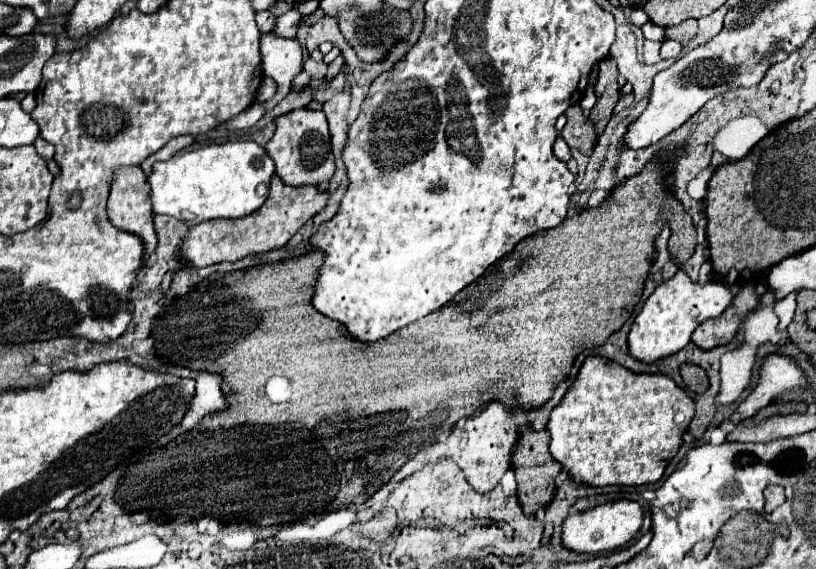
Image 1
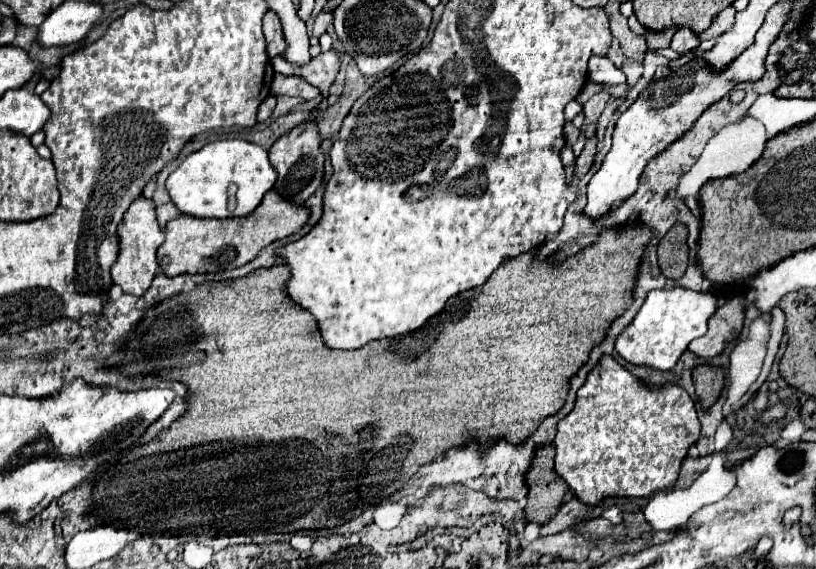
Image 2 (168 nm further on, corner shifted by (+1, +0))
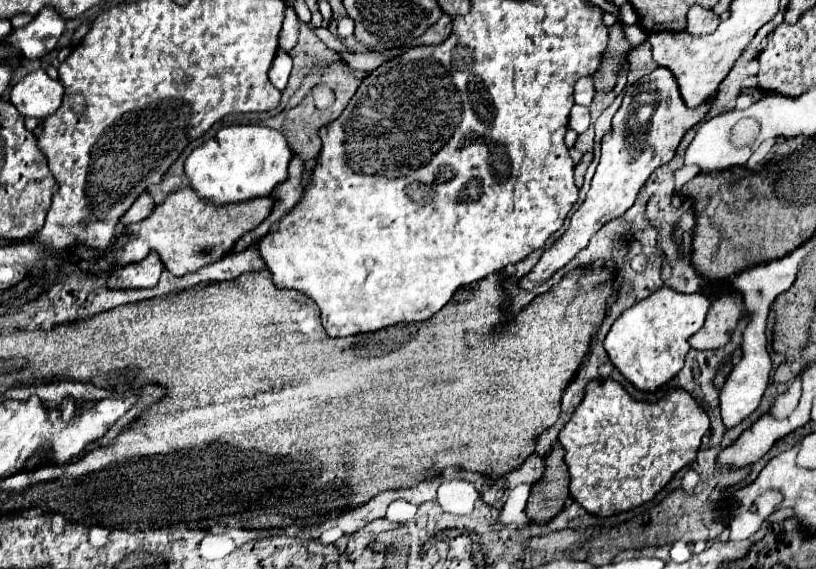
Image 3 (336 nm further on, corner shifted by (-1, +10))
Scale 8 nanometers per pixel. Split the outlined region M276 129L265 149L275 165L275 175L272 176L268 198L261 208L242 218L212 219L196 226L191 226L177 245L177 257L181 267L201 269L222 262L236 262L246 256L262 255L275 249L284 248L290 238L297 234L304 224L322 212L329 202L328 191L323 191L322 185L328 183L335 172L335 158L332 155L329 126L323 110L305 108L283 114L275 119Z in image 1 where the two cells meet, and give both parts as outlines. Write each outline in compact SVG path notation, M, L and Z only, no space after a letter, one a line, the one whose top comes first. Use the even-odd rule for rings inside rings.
M305 108L283 114L275 119L276 129L265 149L275 165L275 175L287 186L322 188L335 172L329 126L323 110Z
M273 175L268 198L257 211L242 218L214 218L189 227L177 245L179 263L183 268L201 269L222 262L233 263L251 254L262 255L284 248L306 222L324 210L327 202L329 202L328 191L314 186L287 186L280 177Z

